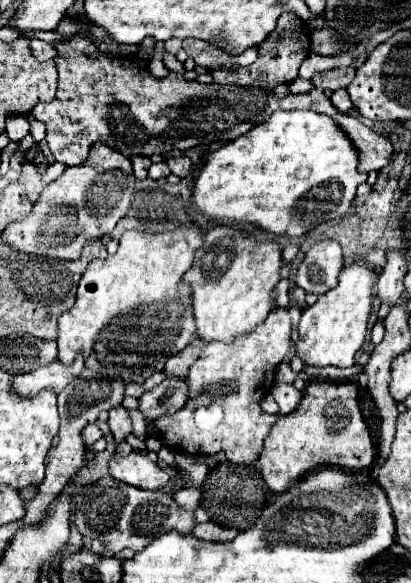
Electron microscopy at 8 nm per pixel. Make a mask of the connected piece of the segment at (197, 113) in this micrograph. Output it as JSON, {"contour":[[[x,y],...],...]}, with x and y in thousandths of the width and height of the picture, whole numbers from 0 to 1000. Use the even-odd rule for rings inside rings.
{"contour":[[[170,27],[141,41],[136,51],[170,62],[161,72],[136,75],[141,96],[131,106],[141,113],[141,158],[127,175],[92,178],[78,189],[78,199],[112,213],[112,244],[131,271],[161,285],[204,281],[219,250],[234,244],[253,244],[316,271],[331,264],[404,264],[414,257],[448,261],[487,247],[569,240],[628,209],[642,209],[672,189],[759,189],[803,199],[861,244],[871,257],[871,288],[881,295],[925,292],[954,274],[959,254],[949,240],[905,226],[866,202],[827,196],[779,151],[759,151],[725,165],[706,161],[696,168],[672,168],[637,151],[487,144],[428,123],[384,137],[331,103],[321,110],[316,103],[248,93],[209,62],[185,58],[204,45],[219,45],[209,31],[185,34]]]}

